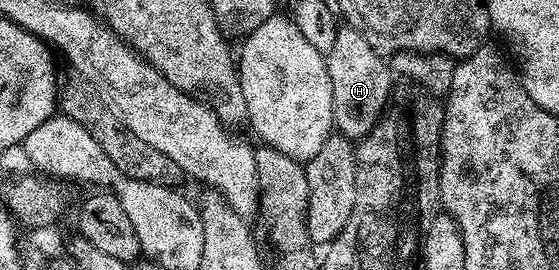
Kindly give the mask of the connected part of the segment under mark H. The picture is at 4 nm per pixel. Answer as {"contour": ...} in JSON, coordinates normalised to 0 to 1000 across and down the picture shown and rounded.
{"contour":[[[606,100],[601,156],[583,207],[587,289],[594,304],[594,378],[597,381],[597,452],[610,500],[646,511],[660,489],[671,444],[683,426],[701,367],[708,322],[707,285],[698,241],[635,104]]]}

